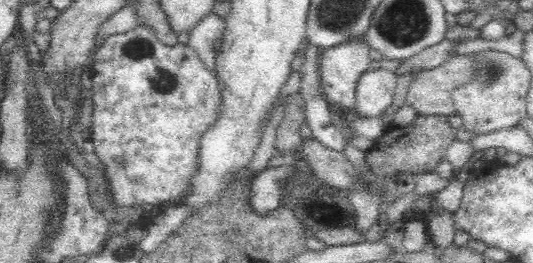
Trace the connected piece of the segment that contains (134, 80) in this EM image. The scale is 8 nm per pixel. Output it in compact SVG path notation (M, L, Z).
M140 24L124 33L109 35L95 52L95 61L90 67L90 70L94 72L94 76L92 76L91 87L93 115L89 139L93 142L94 154L104 163L104 168L100 169L104 171L104 175L106 175L106 179L108 179L110 199L112 199L114 205L118 205L118 207L152 204L166 208L166 206L169 207L170 204L177 204L186 186L190 184L190 178L192 178L192 176L196 174L196 170L198 170L198 144L200 144L200 138L202 138L202 134L204 134L210 126L214 126L216 116L220 114L222 97L220 97L220 87L218 87L216 74L204 65L202 59L194 49L192 49L191 54L172 54L172 52L174 52L174 48L168 48L168 46L162 44L162 42L154 36L153 30L150 30L149 26L145 24Z

